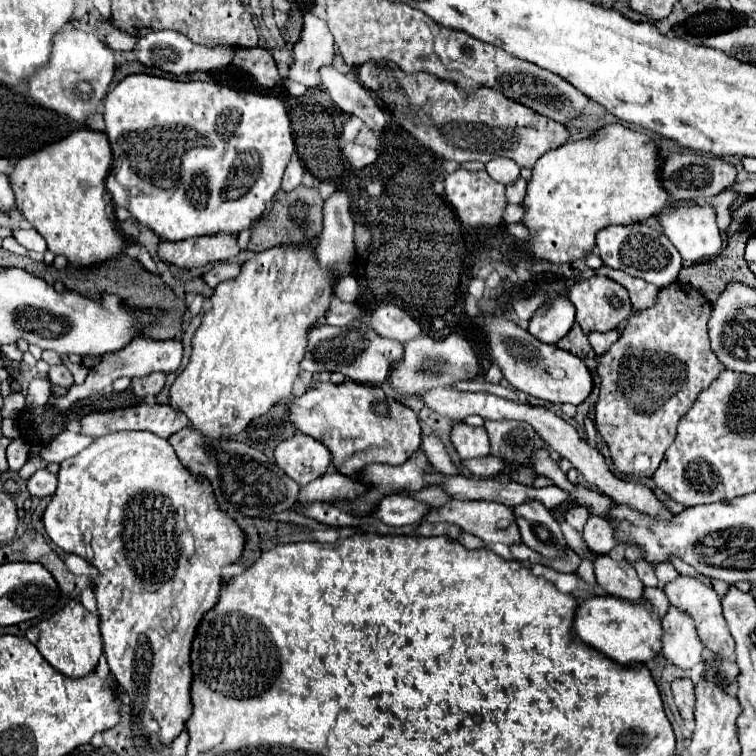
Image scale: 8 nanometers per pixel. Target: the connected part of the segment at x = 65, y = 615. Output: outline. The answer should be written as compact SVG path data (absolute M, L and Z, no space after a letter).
M72 599L58 613L44 618L26 631L26 637L38 647L42 657L66 677L84 677L88 675L102 655L102 637L98 629L98 615L90 613L80 601Z

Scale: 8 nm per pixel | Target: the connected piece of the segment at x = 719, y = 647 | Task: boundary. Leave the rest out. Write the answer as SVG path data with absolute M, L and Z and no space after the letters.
M678 575L674 581L664 585L664 593L668 595L672 605L684 609L686 613L690 613L694 617L696 629L698 629L698 635L700 635L700 641L704 643L704 647L708 647L722 659L728 659L734 653L734 639L732 639L730 631L726 629L720 597L716 595L716 591L710 585L706 585L704 581L700 581L698 577L692 577L692 575Z

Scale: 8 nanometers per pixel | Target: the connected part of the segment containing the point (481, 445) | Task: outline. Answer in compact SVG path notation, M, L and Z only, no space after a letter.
M456 423L452 429L452 443L462 459L486 457L490 453L490 439L484 427Z

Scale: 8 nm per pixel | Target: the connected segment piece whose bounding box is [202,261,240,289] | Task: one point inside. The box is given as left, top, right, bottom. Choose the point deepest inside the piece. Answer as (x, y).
(220, 272)

